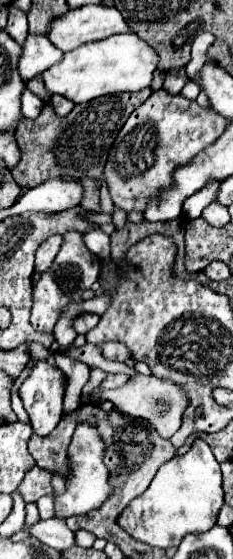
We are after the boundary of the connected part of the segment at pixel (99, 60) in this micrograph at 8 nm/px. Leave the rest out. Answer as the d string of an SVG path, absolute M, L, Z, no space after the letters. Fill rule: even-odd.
M121 33L67 51L59 63L43 73L43 79L49 93L59 93L73 103L87 103L95 97L123 91L141 91L149 87L157 61L159 57L155 49L141 37L135 33Z

